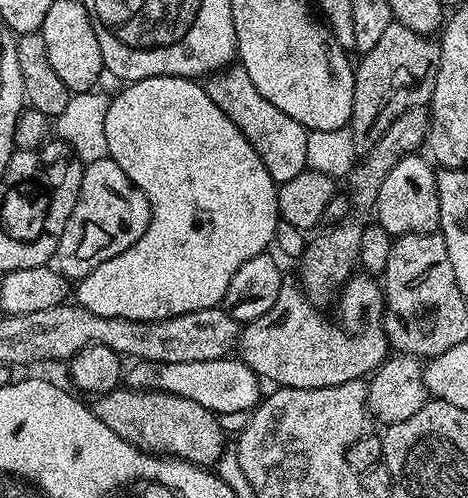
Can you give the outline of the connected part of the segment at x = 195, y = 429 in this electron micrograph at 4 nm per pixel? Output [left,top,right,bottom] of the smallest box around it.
[92,388,227,467]

